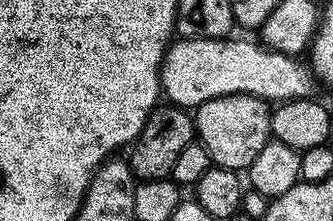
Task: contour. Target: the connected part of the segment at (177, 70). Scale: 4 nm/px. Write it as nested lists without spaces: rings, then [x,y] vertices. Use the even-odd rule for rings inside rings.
[[[235,37],[179,38],[172,41],[159,68],[159,85],[166,101],[194,108],[217,96],[252,94],[268,104],[278,104],[292,98],[310,98],[316,93],[317,79],[306,61],[296,60],[280,50],[271,50],[258,41],[246,42]]]

